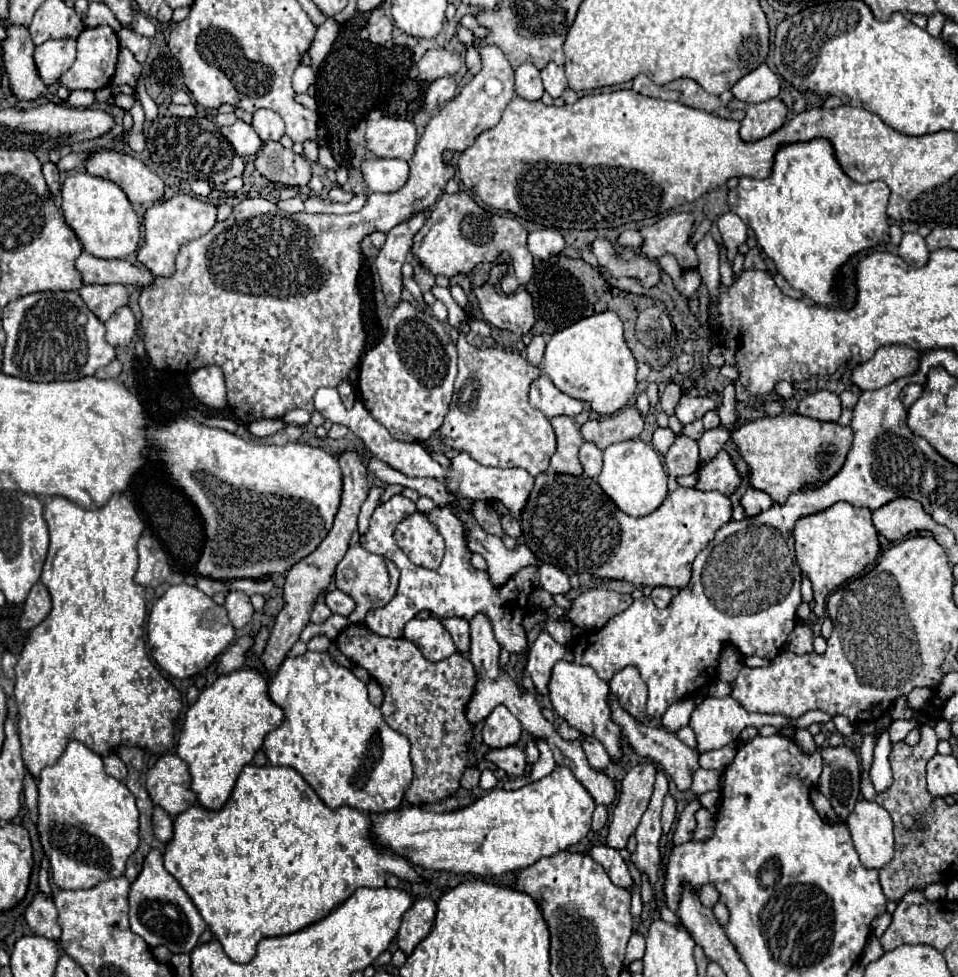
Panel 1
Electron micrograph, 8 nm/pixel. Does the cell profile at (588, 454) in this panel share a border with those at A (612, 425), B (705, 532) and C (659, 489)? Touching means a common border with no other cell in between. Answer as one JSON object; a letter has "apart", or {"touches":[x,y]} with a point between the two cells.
{"A":{"touches":[594,443]},"B":{"touches":[589,477]},"C":{"touches":[602,464]}}

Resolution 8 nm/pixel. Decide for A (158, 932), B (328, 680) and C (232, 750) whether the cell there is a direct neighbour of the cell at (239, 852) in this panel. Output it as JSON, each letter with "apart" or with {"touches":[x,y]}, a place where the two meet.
{"A":{"touches":[183,889]},"B":{"touches":[316,792]},"C":{"touches":[229,795]}}

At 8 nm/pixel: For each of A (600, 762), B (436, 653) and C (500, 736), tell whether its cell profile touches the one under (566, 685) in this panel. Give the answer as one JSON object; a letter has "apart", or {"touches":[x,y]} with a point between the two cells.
{"A":{"touches":[600,743]},"B":"apart","C":"apart"}

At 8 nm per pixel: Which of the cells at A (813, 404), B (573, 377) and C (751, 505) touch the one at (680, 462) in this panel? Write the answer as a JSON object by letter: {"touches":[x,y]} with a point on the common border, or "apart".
{"A":"apart","B":"apart","C":"apart"}

